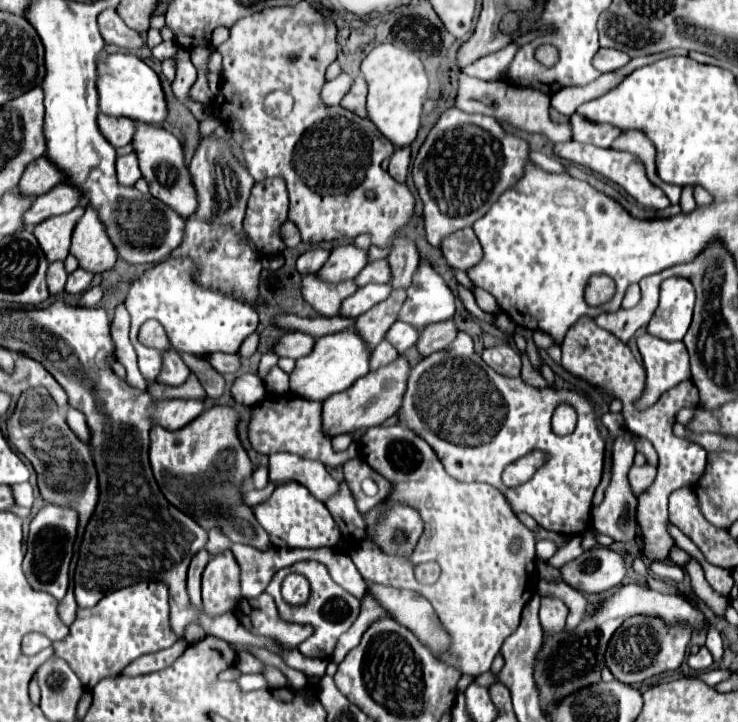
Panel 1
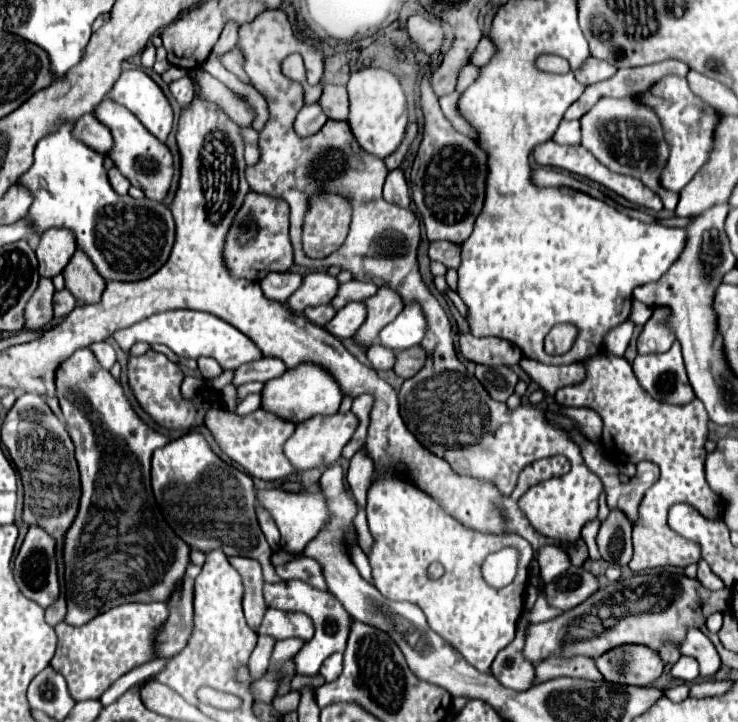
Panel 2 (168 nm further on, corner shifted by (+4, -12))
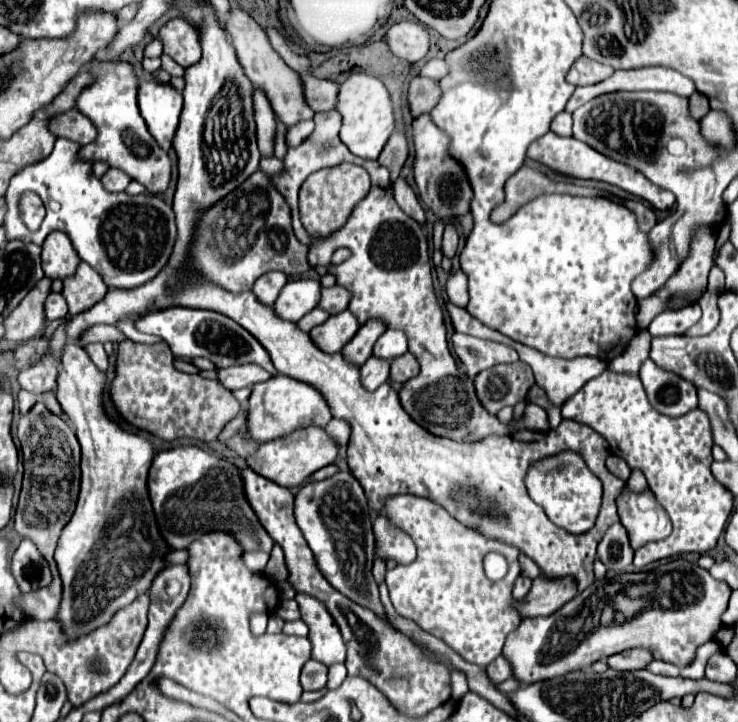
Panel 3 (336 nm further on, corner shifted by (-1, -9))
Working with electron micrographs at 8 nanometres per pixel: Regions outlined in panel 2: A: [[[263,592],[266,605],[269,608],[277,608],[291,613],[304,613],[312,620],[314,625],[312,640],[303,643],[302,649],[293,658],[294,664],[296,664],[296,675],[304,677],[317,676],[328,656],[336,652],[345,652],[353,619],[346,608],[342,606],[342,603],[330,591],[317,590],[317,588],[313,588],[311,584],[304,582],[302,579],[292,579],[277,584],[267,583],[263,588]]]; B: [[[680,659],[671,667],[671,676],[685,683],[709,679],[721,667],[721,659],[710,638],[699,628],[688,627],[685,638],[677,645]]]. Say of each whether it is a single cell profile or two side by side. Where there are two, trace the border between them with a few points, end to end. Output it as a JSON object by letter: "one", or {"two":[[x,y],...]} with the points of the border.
{"A":"one","B":{"two":[[681,656],[689,655],[696,660],[701,677]]}}

